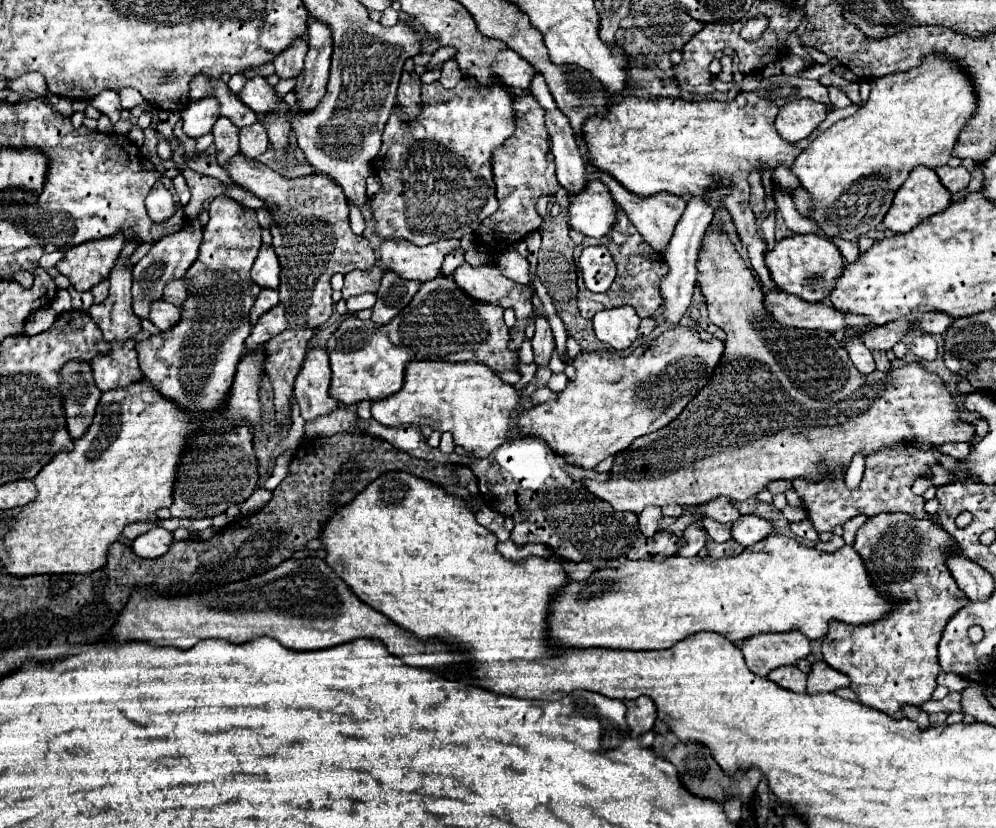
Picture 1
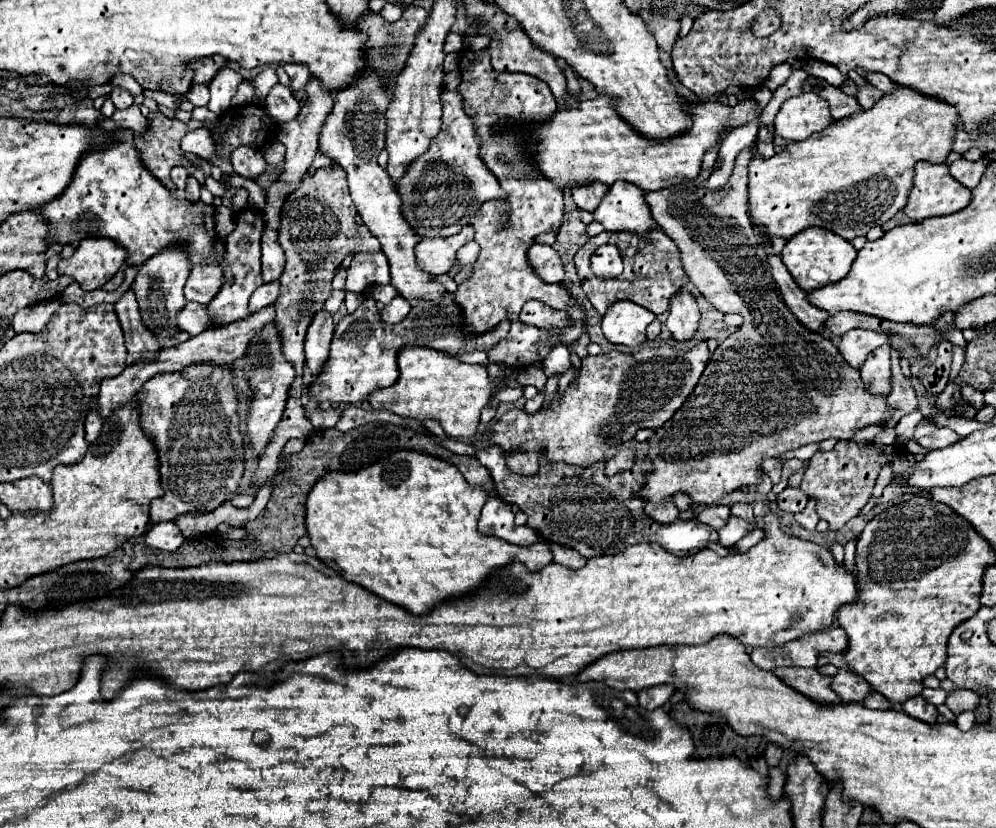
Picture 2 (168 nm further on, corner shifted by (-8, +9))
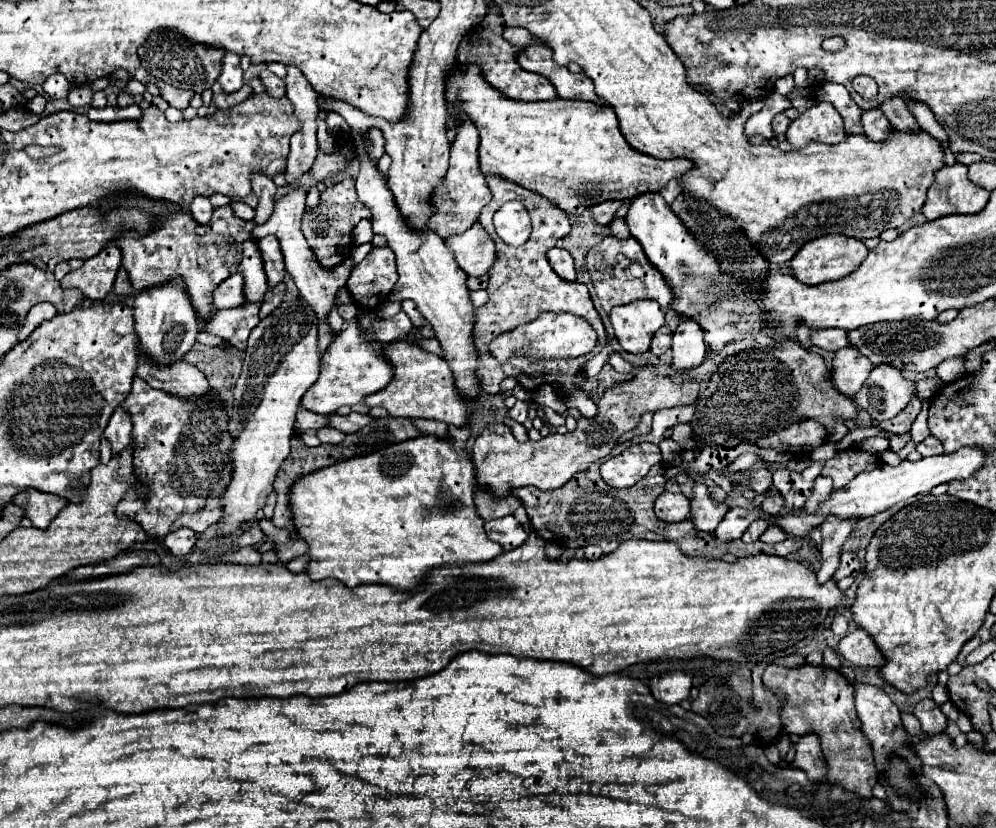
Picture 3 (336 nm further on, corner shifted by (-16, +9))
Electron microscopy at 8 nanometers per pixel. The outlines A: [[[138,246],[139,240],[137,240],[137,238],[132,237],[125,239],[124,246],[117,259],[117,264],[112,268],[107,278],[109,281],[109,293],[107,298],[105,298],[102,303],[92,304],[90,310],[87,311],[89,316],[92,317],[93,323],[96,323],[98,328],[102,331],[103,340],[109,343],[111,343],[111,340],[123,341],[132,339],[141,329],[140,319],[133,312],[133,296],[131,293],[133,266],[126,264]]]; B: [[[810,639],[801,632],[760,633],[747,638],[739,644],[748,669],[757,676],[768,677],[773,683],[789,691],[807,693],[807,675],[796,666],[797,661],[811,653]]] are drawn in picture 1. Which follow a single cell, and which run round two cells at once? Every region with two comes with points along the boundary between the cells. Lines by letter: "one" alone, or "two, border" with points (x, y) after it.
A: one
B: two, border (795, 665), (785, 664), (775, 667), (768, 676)

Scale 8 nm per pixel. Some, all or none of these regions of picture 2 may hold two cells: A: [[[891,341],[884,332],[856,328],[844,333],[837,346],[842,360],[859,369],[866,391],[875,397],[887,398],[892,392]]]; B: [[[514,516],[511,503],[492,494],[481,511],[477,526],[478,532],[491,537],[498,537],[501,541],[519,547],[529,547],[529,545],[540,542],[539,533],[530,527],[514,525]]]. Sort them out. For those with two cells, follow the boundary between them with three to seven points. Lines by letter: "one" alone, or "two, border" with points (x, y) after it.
A: two, border (889, 344), (882, 344), (872, 350), (866, 356), (860, 369)
B: one

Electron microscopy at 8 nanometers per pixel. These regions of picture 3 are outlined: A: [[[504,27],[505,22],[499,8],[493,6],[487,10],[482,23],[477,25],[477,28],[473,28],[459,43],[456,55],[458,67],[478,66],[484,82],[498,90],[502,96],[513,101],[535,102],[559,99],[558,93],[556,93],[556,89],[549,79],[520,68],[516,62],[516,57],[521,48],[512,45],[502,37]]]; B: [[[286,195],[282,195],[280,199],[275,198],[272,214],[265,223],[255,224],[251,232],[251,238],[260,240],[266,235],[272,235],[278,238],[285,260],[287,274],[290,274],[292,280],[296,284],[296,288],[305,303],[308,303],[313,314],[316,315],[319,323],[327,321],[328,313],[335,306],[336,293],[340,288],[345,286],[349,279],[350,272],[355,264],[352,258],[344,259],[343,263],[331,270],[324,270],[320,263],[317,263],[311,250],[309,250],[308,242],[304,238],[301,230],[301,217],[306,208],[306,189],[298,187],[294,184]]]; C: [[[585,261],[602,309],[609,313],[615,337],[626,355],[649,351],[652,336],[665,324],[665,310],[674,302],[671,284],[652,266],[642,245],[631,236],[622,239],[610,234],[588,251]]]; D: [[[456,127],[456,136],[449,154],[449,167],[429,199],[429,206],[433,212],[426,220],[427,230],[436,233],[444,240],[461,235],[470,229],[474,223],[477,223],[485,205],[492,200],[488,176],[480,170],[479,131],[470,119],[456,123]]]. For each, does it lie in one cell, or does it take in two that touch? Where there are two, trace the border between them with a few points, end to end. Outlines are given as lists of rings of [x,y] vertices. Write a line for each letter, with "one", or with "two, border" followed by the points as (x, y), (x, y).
A: one
B: one
C: two, border (664, 310), (655, 300), (636, 299), (626, 304), (618, 304), (608, 312)
D: one

